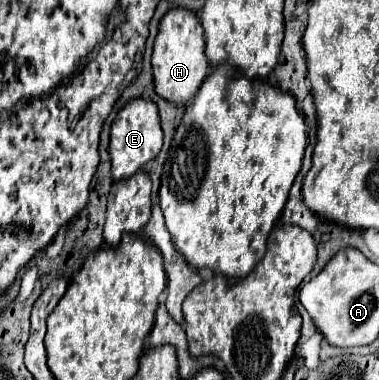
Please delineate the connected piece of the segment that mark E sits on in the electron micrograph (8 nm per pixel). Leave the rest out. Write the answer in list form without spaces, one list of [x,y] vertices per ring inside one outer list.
[[[135,98],[127,102],[127,106],[117,114],[111,126],[111,144],[109,144],[109,154],[111,154],[111,174],[113,180],[129,178],[133,176],[139,168],[143,168],[145,162],[153,160],[163,146],[163,130],[159,126],[159,114],[157,106],[149,102],[149,98]]]

